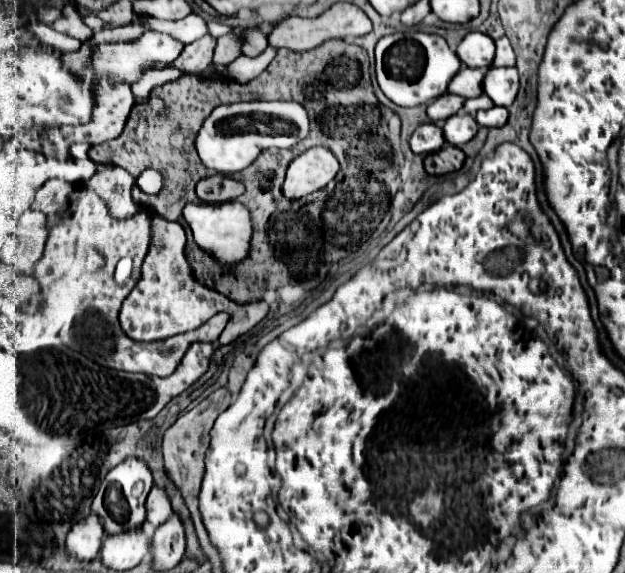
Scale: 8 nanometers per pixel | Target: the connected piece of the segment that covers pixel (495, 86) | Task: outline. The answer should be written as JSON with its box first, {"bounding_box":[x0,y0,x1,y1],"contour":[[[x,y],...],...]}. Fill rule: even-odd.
{"bounding_box":[484,67,518,107],"contour":[[[516,67],[508,69],[488,69],[484,77],[484,93],[494,101],[494,105],[510,107],[518,93],[518,71]]]}

